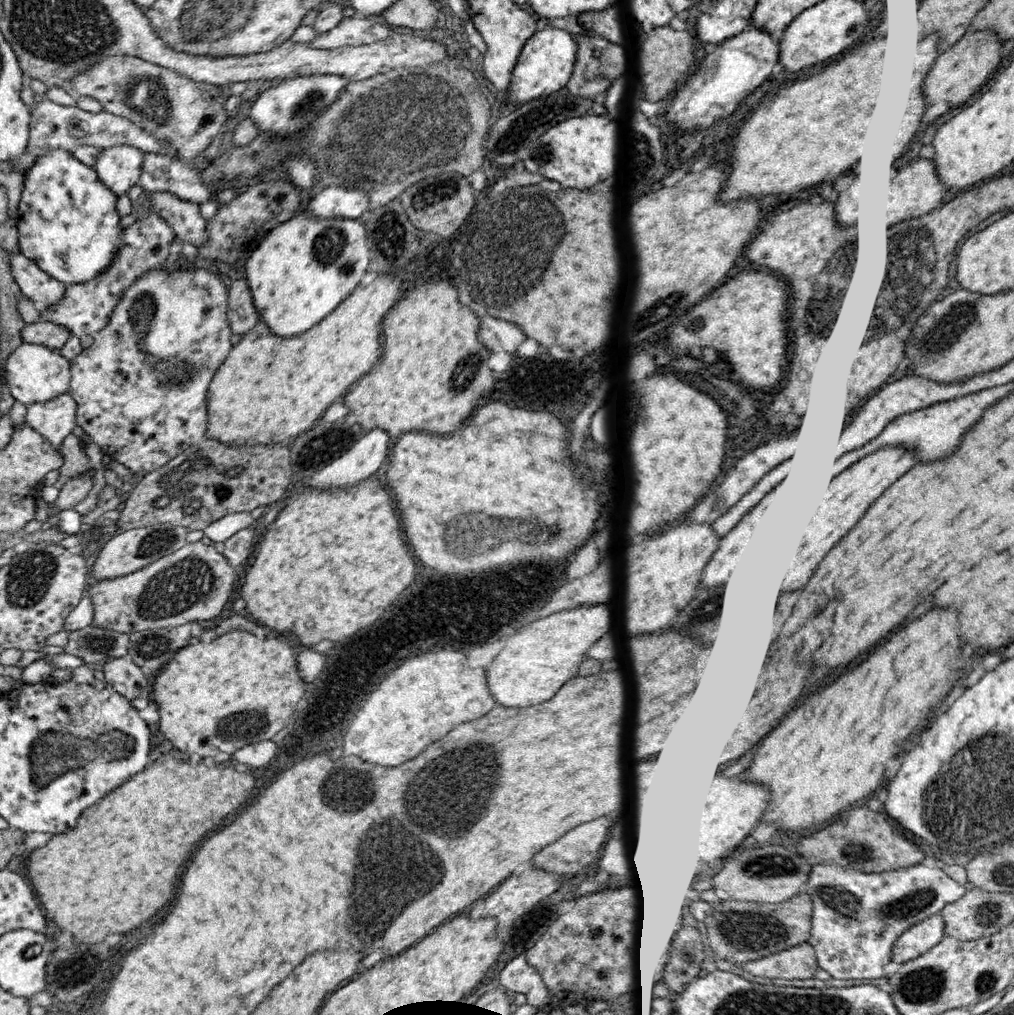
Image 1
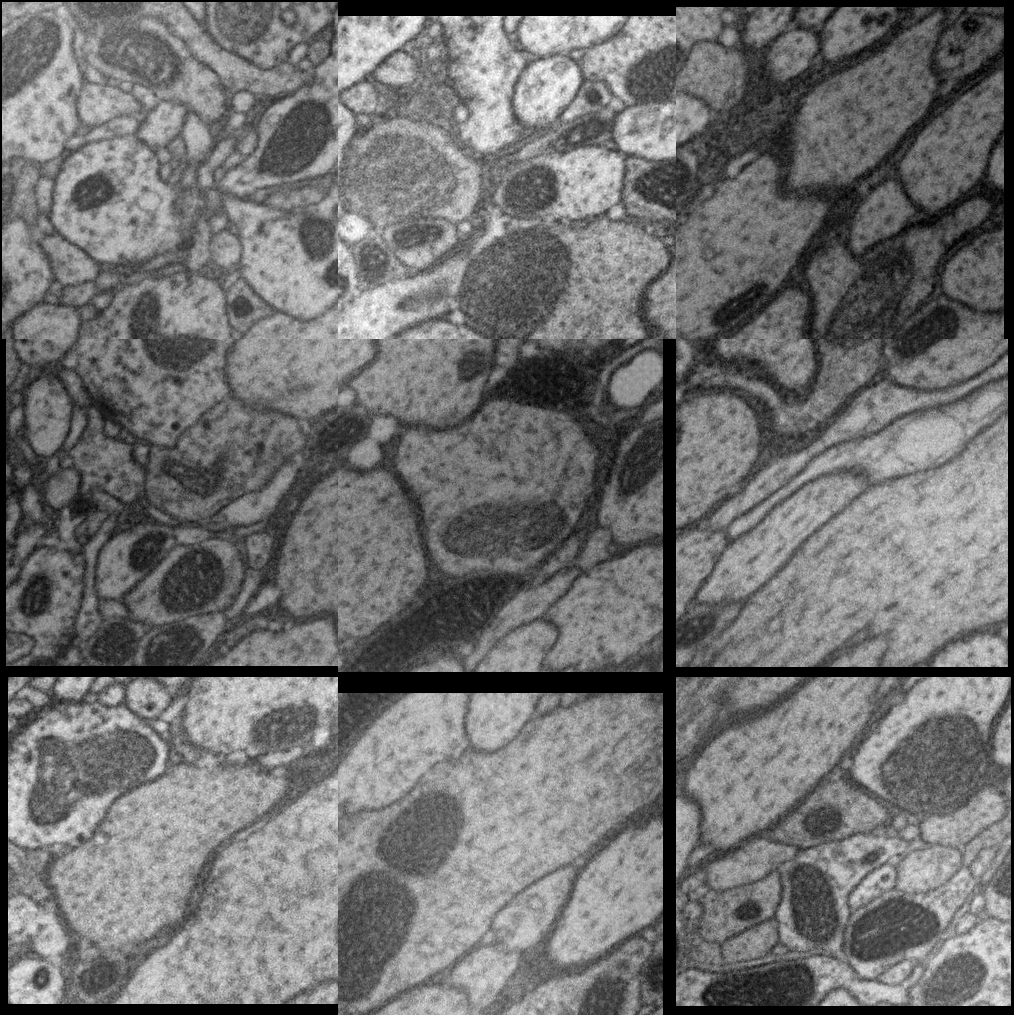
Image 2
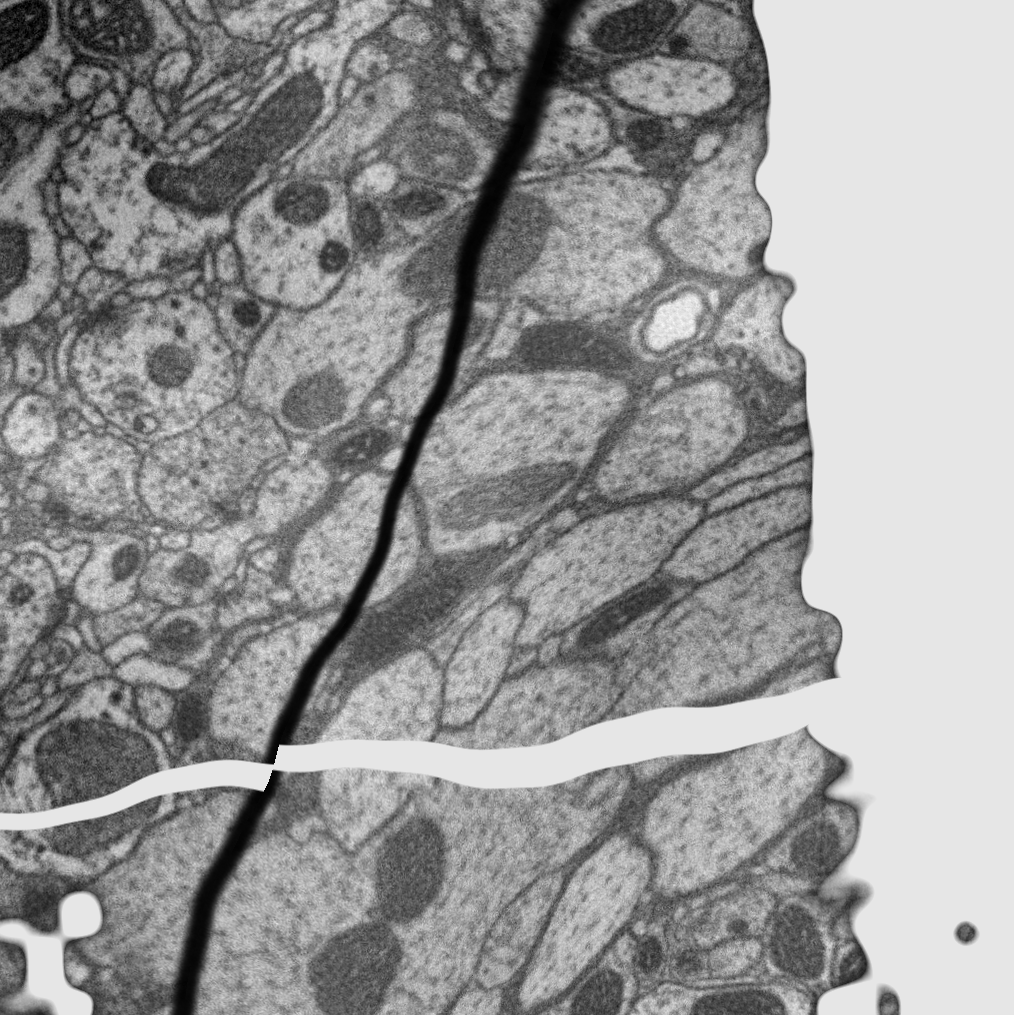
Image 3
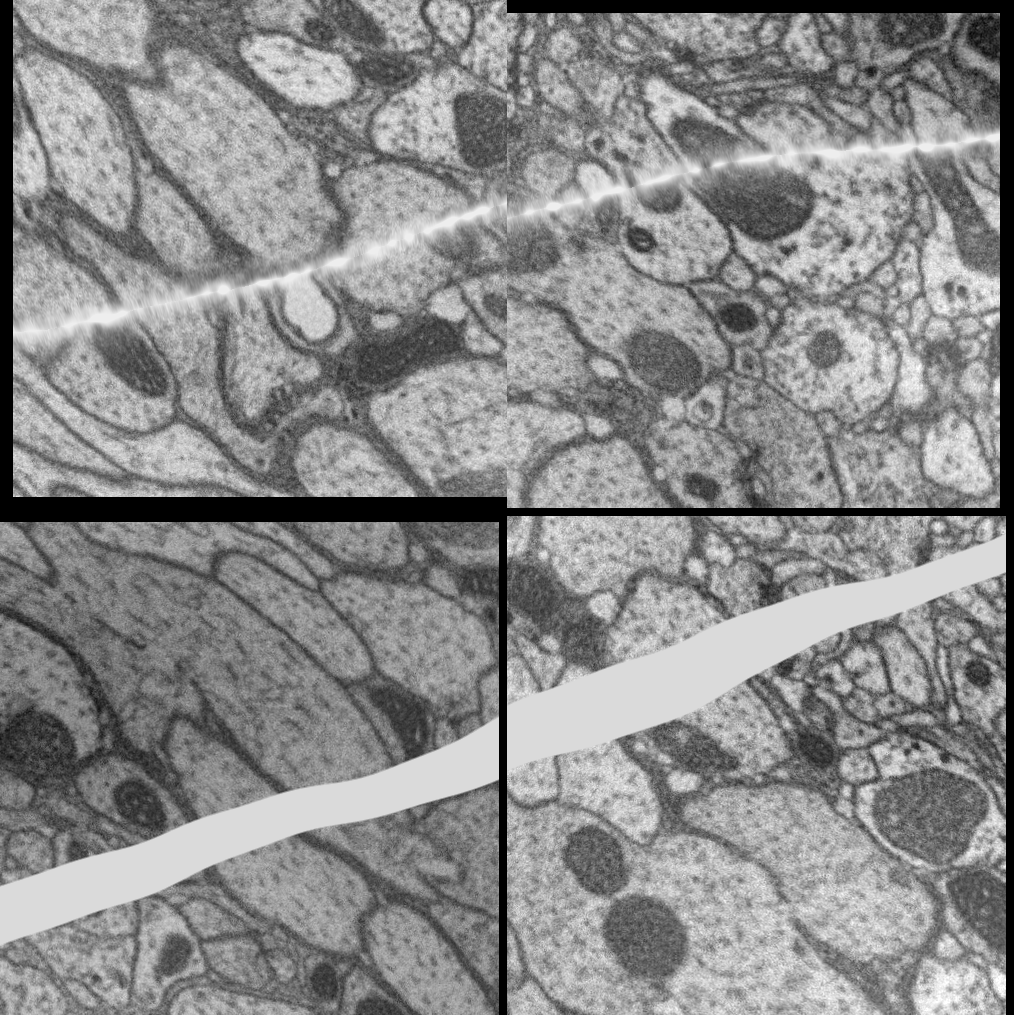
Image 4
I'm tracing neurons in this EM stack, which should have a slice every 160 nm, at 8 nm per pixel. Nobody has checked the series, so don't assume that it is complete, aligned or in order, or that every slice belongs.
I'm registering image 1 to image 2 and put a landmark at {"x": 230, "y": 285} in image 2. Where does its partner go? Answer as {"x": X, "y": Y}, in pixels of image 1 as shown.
{"x": 224, "y": 301}

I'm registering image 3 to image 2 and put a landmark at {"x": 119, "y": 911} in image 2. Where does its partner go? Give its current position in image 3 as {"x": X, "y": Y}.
{"x": 126, "y": 957}

